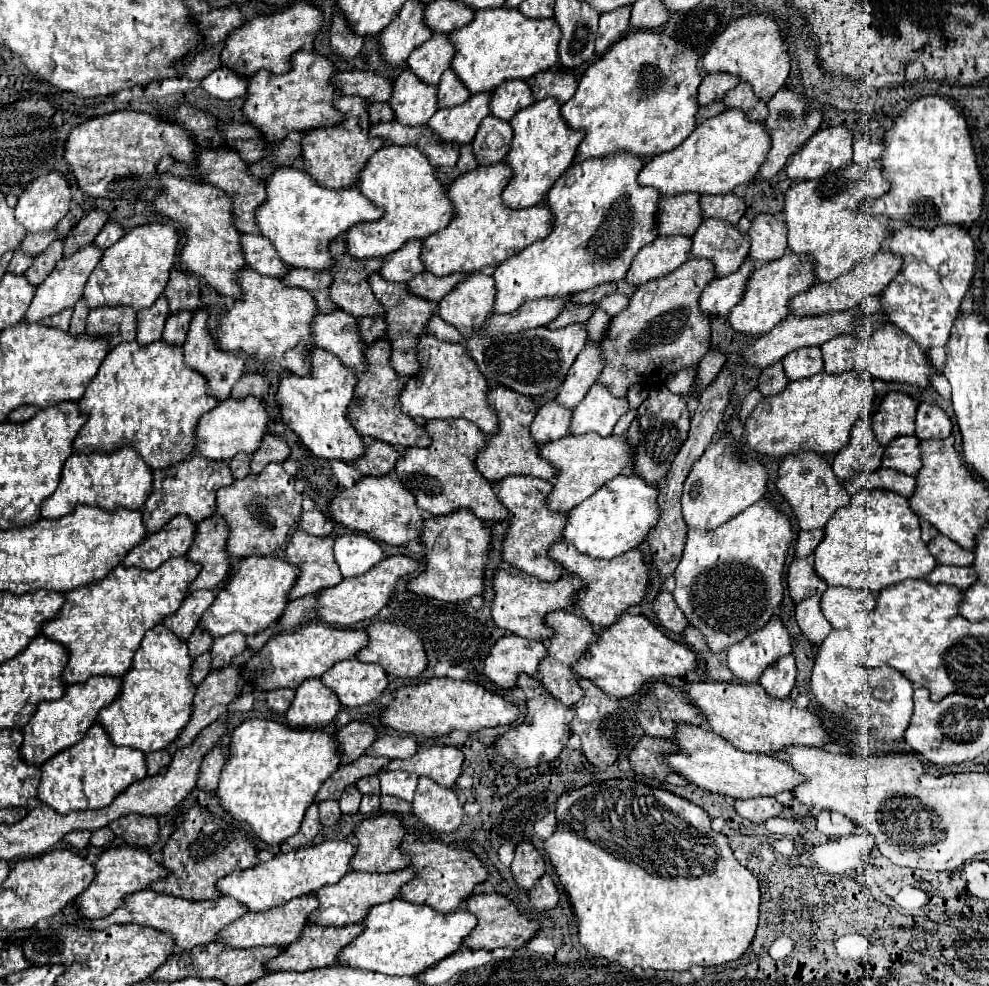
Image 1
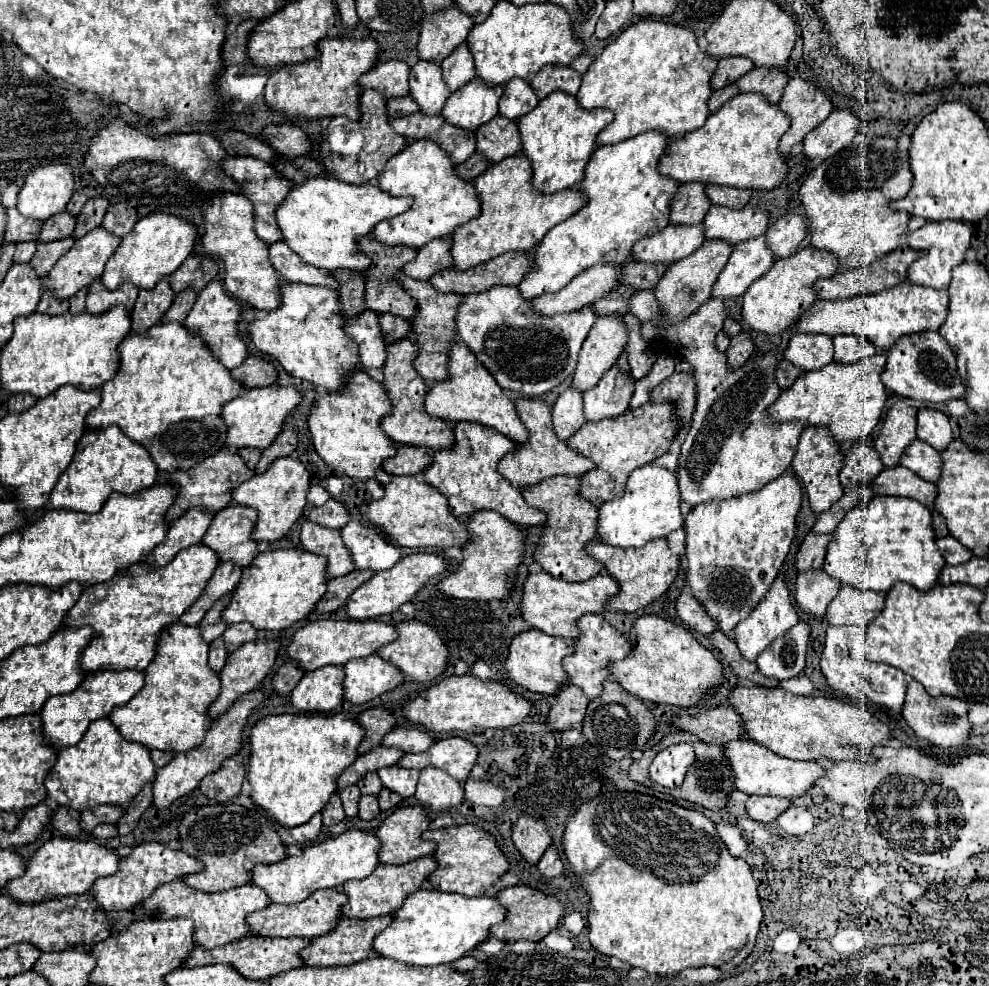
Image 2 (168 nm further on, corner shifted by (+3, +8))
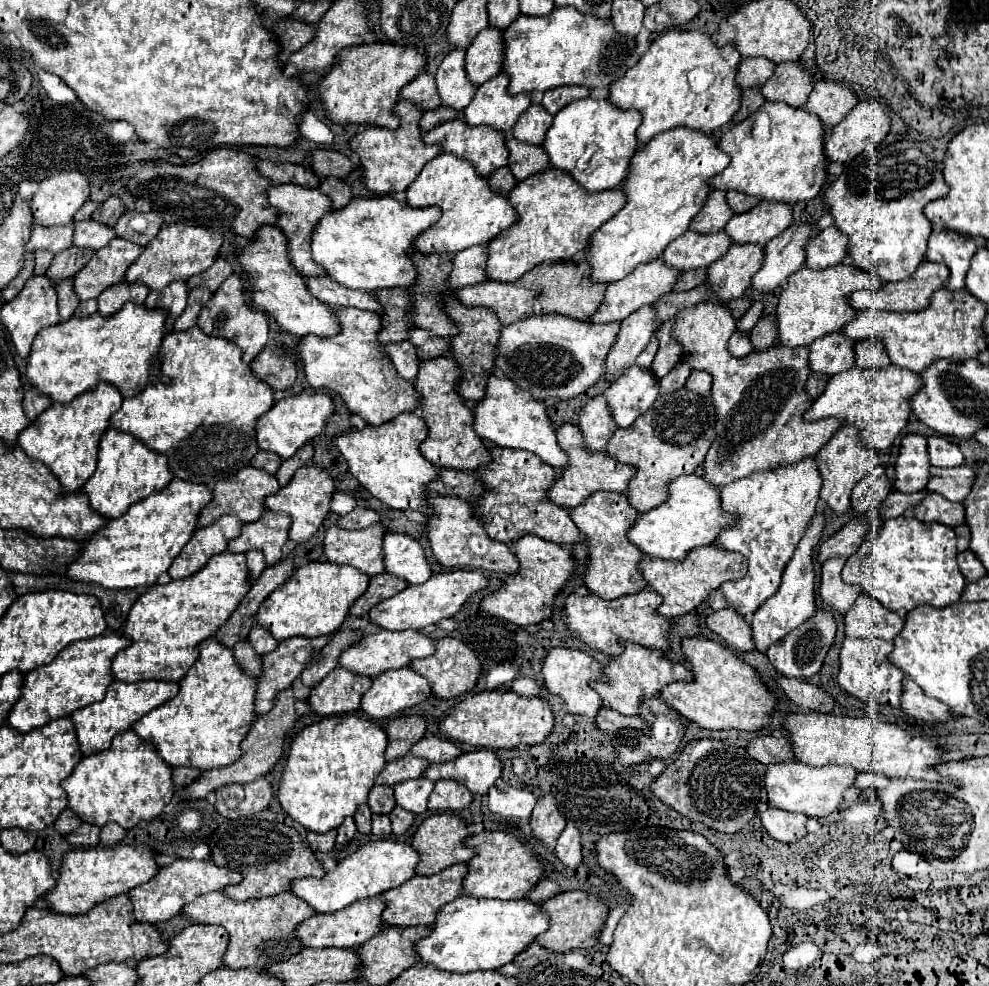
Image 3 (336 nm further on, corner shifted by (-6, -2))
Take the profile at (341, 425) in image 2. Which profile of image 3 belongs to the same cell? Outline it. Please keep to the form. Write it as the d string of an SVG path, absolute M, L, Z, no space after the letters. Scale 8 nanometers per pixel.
M401 412L397 418L391 418L381 426L367 424L361 430L351 428L343 434L337 434L333 444L347 460L357 482L375 498L385 502L389 508L411 508L427 514L429 506L425 502L425 484L437 478L437 468L419 454L419 444L425 440L425 436L427 432L423 420L417 418L415 412Z

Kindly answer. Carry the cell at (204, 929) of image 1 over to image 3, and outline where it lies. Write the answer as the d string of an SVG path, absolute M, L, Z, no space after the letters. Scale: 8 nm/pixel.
M211 892L197 896L197 900L183 906L183 916L197 924L215 924L223 926L229 932L229 944L223 954L223 964L227 968L251 968L261 970L277 960L287 960L289 956L297 954L303 946L293 934L295 926L307 920L311 914L309 906L303 900L297 900L291 892L281 892L269 898L257 898L249 902L233 902L223 892Z

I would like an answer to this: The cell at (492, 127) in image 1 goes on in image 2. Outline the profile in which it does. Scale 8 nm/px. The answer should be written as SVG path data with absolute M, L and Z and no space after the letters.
M504 116L492 118L476 130L476 148L490 162L500 162L520 152L520 132L514 120Z

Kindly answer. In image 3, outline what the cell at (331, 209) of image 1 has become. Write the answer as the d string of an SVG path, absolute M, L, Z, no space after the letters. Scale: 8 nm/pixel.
M391 196L353 198L341 210L327 212L311 236L313 260L325 268L325 274L341 286L355 290L381 290L393 286L411 286L415 268L407 254L413 250L413 240L419 232L441 218L437 206L411 208Z

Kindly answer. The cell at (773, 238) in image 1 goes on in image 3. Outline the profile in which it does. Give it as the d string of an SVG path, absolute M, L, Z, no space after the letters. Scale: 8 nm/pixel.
M835 226L815 232L805 244L805 266L811 270L821 270L847 262L847 236L843 236Z

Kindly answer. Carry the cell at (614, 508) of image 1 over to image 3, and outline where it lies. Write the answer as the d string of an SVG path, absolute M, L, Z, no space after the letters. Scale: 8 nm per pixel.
M697 474L679 476L667 484L667 498L659 506L639 514L633 526L627 530L627 538L649 558L681 560L697 546L709 546L715 542L717 532L733 522L731 516L723 516L719 490L711 488Z

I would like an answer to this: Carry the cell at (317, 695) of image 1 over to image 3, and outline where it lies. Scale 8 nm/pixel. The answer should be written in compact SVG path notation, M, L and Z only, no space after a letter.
M335 668L317 686L311 688L309 706L315 714L337 716L345 712L355 712L359 708L361 694L369 688L371 678L359 676L355 672Z

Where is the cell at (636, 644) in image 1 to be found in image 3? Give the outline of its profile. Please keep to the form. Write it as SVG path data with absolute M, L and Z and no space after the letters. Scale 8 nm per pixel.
M683 638L681 652L691 666L691 680L677 680L661 688L659 698L663 698L669 708L677 710L679 716L695 722L707 730L747 730L755 732L769 724L769 714L775 706L775 696L765 688L757 672L739 660L731 650L719 642L707 638Z

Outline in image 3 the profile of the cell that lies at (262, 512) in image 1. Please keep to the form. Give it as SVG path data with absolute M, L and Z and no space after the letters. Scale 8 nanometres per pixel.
M303 466L293 474L293 478L289 480L287 486L283 486L277 494L267 496L263 500L263 504L271 512L281 512L281 514L291 516L289 540L307 542L317 532L323 518L329 514L329 500L333 496L333 490L335 490L335 486L333 486L333 480L329 478L329 474L325 474L317 466Z

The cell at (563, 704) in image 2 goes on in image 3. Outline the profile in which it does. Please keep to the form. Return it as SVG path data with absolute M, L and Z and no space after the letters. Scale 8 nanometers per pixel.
M601 706L599 708L599 712L595 716L595 724L603 732L617 732L619 728L625 728L625 726L641 728L643 732L647 732L645 722L641 722L637 716L623 716L623 714L615 712L615 710L609 710L607 706Z

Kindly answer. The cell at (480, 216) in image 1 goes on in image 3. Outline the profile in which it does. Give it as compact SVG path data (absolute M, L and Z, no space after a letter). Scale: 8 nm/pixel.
M547 168L521 182L505 196L517 212L517 222L497 234L487 244L485 276L489 280L517 280L529 268L543 260L569 260L571 256L587 248L591 232L595 232L605 220L615 216L623 208L625 196L621 190L605 190L599 194L587 194L573 184L567 172Z

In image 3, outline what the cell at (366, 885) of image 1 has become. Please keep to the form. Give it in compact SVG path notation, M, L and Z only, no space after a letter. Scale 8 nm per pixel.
M455 864L433 876L413 876L405 884L383 892L385 912L381 914L381 922L389 926L417 926L417 924L429 926L433 924L437 908L441 904L447 904L449 900L455 900L461 894L461 880L465 872L467 872L465 864Z

